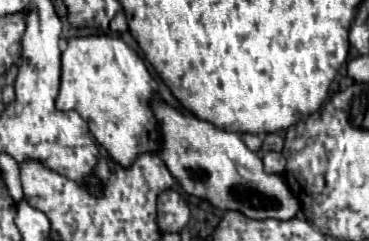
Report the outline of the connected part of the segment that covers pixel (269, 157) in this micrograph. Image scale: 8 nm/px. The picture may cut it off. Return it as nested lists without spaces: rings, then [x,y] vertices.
[[[266,152],[262,160],[264,160],[264,170],[268,174],[282,174],[286,170],[286,160],[280,152]]]

